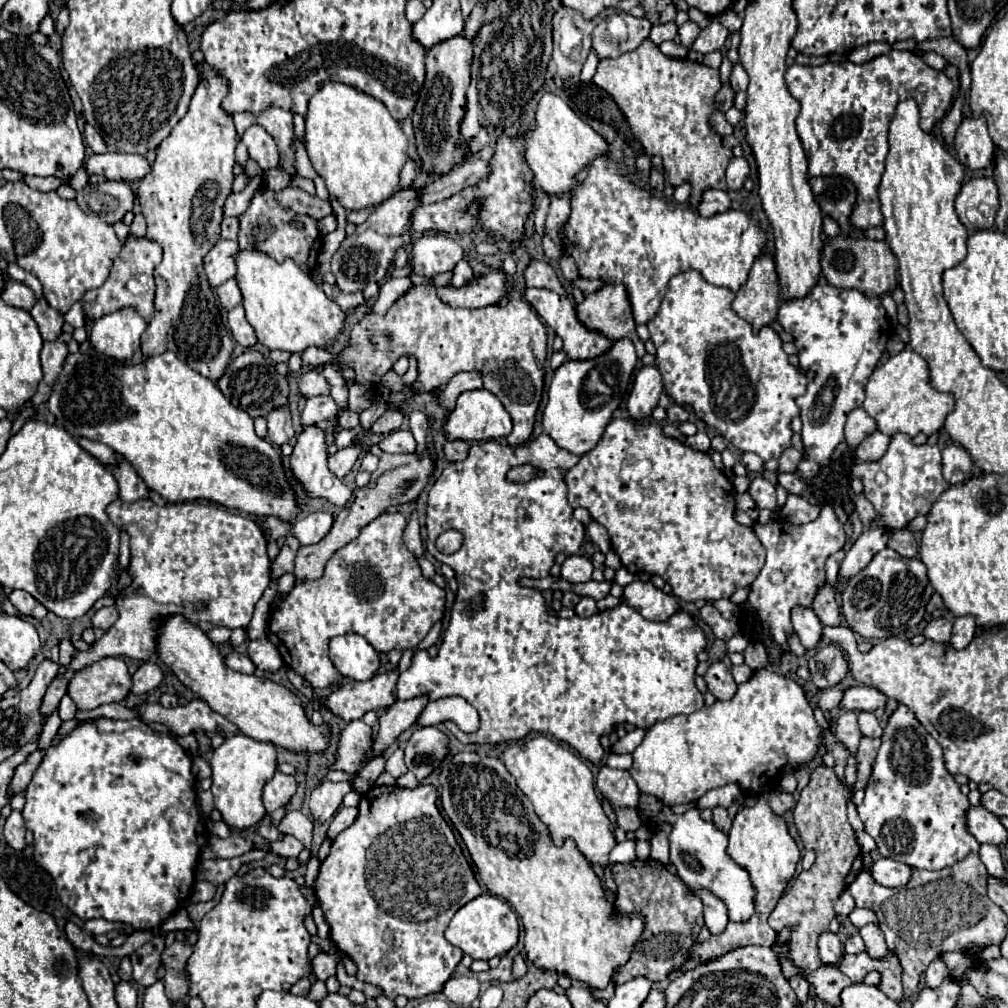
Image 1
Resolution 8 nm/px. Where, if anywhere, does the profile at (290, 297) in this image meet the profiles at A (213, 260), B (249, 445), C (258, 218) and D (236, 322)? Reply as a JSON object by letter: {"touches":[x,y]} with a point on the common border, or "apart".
{"A":{"touches":[236,264]},"B":"apart","C":{"touches":[276,260]},"D":{"touches":[249,322]}}

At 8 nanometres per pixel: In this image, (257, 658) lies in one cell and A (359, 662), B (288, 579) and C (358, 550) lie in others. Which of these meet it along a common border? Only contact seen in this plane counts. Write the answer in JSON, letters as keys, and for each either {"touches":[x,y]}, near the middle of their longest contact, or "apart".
{"A":"apart","B":"apart","C":{"touches":[277,650]}}

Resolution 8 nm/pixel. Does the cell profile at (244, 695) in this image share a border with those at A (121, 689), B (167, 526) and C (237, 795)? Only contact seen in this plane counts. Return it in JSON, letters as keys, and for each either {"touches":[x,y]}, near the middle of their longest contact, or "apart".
{"A":"apart","B":{"touches":[185,620]},"C":{"touches":[257,740]}}

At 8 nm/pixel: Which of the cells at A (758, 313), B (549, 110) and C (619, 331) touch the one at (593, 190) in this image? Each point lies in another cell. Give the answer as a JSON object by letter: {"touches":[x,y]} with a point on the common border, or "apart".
{"A":{"touches":[749,272]},"B":{"touches":[597,158]},"C":{"touches":[627,296]}}

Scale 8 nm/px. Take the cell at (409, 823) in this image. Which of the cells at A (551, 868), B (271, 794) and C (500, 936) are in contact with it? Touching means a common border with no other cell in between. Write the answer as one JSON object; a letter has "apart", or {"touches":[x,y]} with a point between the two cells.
{"A":{"touches":[478,878]},"B":"apart","C":{"touches":[451,919]}}

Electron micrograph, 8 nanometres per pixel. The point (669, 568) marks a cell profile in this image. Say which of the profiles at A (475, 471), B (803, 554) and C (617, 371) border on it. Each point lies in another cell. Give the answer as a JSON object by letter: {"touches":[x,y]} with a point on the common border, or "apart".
{"A":{"touches":[565,483]},"B":{"touches":[764,556]},"C":{"touches":[599,438]}}

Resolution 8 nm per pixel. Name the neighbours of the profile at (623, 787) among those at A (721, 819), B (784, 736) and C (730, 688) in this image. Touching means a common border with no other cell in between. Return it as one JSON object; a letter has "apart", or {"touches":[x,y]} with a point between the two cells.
{"A":"apart","B":{"touches":[635,781]},"C":"apart"}

